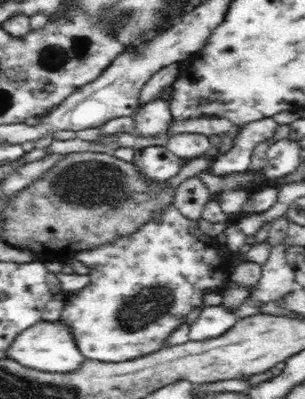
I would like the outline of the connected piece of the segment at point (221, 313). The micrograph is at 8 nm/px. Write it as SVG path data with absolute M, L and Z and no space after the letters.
M206 306L198 318L190 323L188 336L192 341L206 341L225 334L238 321L234 312L222 306Z

